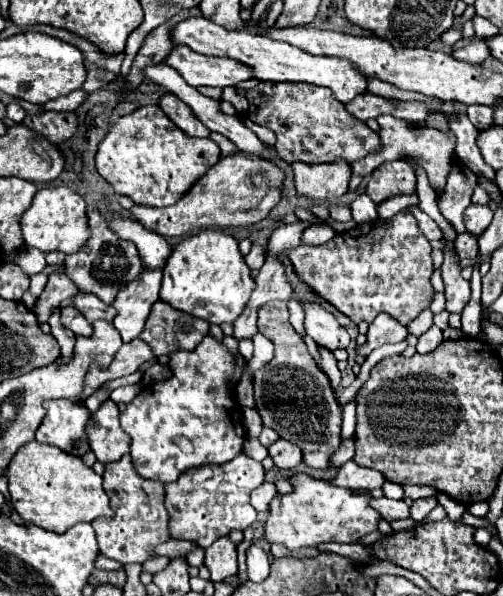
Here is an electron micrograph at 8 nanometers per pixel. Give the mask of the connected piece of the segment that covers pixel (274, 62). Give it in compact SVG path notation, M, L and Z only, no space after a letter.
M188 17L180 23L176 23L170 29L170 41L172 41L172 47L186 45L192 51L202 53L202 55L232 57L240 63L252 65L256 69L256 79L262 79L262 81L302 81L302 83L330 87L334 97L340 103L352 101L356 95L360 95L366 89L364 75L354 65L350 65L350 61L346 61L346 59L316 57L316 55L304 53L302 49L296 49L294 45L288 45L284 41L274 41L270 37L252 35L246 31L228 31L204 17Z

